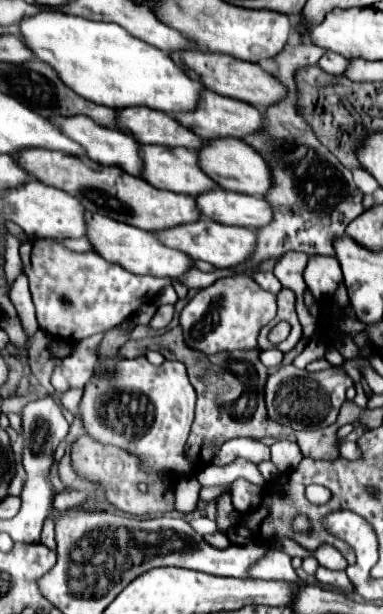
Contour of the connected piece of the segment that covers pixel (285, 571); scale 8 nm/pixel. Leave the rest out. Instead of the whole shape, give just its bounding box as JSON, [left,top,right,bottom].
[251,547,307,585]

